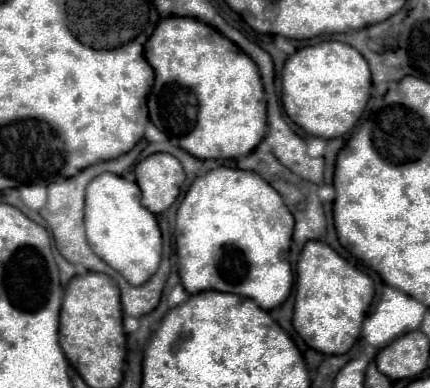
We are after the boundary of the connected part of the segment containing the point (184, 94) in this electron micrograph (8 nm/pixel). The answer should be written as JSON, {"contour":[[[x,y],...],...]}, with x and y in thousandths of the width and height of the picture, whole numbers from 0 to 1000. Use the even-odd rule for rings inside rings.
{"contour":[[[379,46],[337,113],[337,149],[360,180],[360,216],[347,247],[347,304],[398,366],[463,412],[551,407],[588,392],[616,351],[616,253],[598,165],[509,77],[453,46]]]}

